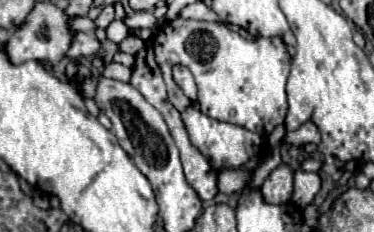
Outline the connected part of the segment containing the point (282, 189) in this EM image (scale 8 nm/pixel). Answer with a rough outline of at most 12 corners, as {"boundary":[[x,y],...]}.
{"boundary":[[278,166],[260,188],[264,202],[288,204],[294,174]]}

